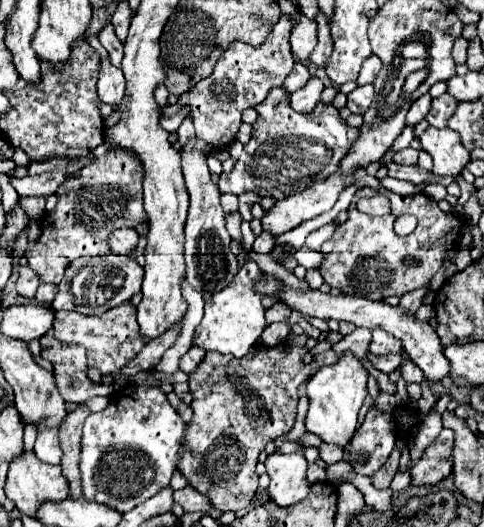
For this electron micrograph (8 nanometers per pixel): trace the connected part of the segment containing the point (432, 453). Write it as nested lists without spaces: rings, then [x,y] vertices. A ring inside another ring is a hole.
[[[443,428],[437,440],[433,440],[425,450],[419,462],[411,468],[411,478],[415,486],[437,486],[451,472],[451,448],[453,432]]]

